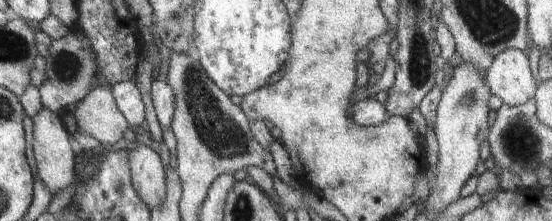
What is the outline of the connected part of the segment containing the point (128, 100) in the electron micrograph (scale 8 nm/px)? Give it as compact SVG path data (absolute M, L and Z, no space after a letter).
M124 81L113 83L110 87L122 116L126 118L128 124L136 126L140 130L146 120L146 106L144 106L138 86L134 81Z

